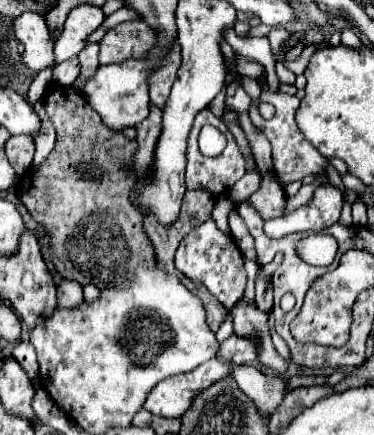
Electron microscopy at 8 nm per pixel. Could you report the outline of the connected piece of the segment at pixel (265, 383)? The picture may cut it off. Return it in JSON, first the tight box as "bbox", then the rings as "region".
{"bbox":[232,366,286,416],"region":[[[238,366],[232,376],[238,382],[238,386],[242,388],[242,392],[254,400],[260,414],[270,416],[286,396],[284,378],[262,374],[254,366]]]}

